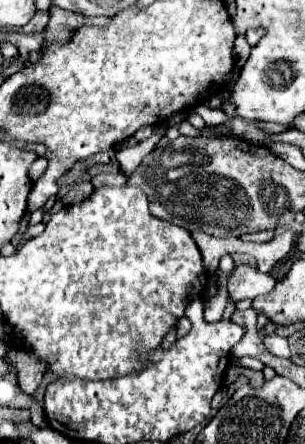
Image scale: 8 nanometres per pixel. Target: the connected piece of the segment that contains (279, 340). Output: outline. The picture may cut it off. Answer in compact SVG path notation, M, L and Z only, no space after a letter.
M265 335L263 337L263 345L277 357L283 357L283 359L289 359L289 345L287 345L287 339L285 337L279 337L279 335Z

